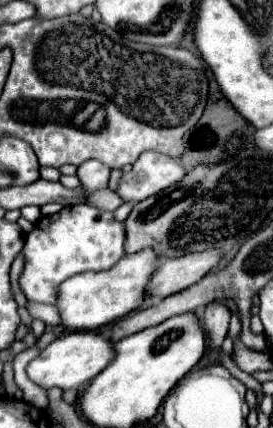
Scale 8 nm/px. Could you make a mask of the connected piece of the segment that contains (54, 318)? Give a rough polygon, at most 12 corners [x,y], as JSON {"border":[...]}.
{"border":[[28,300],[28,314],[50,326],[60,324],[52,304]]}

